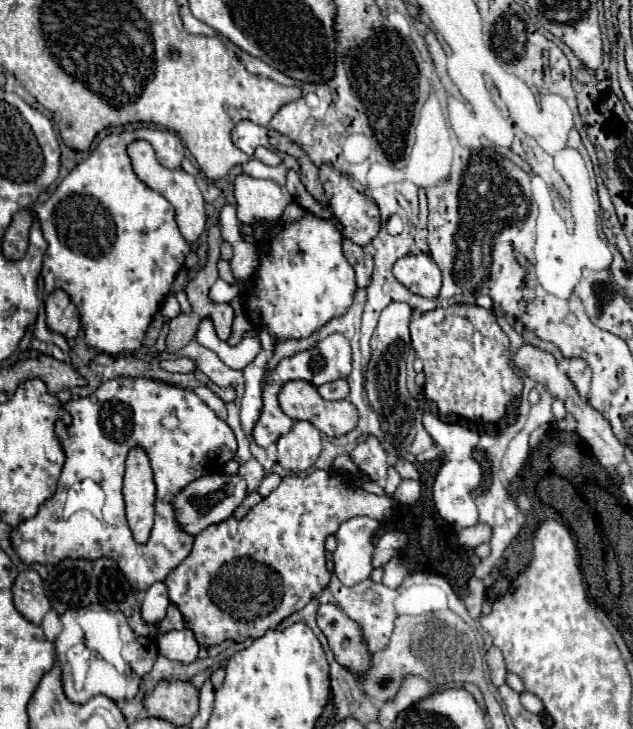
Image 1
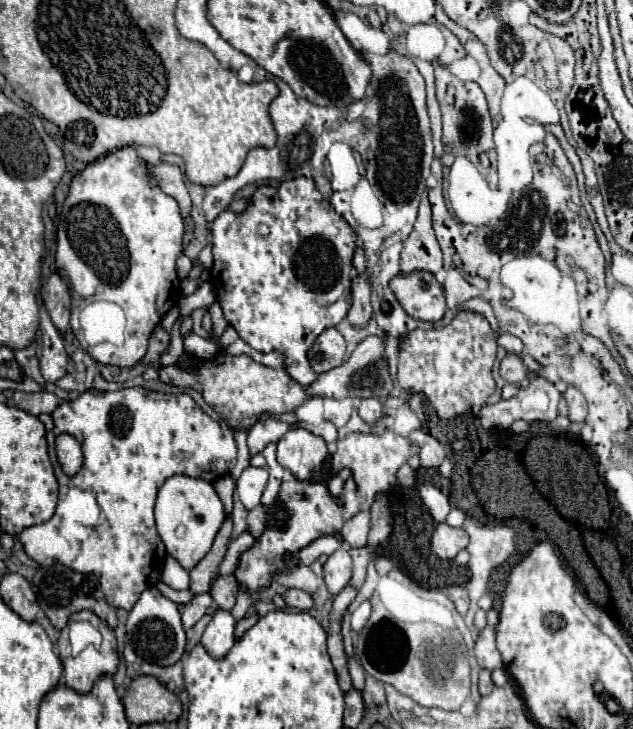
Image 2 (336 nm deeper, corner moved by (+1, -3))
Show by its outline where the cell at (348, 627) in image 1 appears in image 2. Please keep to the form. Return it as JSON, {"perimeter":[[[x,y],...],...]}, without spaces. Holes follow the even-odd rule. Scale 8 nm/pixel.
{"perimeter":[[[289,588],[285,594],[283,594],[287,606],[293,606],[297,610],[309,610],[313,606],[313,598],[303,592],[303,590],[297,590],[297,588]]]}

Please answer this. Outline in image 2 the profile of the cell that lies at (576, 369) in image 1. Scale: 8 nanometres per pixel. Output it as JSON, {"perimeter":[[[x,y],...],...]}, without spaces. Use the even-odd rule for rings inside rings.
{"perimeter":[[[569,386],[567,392],[563,394],[563,398],[567,400],[567,406],[569,406],[569,420],[581,424],[587,416],[587,402],[585,402],[583,394],[577,388]]]}

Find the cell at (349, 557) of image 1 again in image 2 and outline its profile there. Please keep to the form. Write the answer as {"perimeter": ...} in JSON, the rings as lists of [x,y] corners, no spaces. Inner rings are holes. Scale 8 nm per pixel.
{"perimeter":[[[337,550],[323,564],[323,580],[327,590],[335,596],[339,594],[351,580],[351,556],[347,550]]]}

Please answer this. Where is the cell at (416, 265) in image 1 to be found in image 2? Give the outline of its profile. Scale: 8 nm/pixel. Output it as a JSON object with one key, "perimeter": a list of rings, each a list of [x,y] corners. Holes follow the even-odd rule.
{"perimeter":[[[429,272],[399,274],[391,280],[391,290],[415,320],[439,322],[445,314],[445,292]]]}

